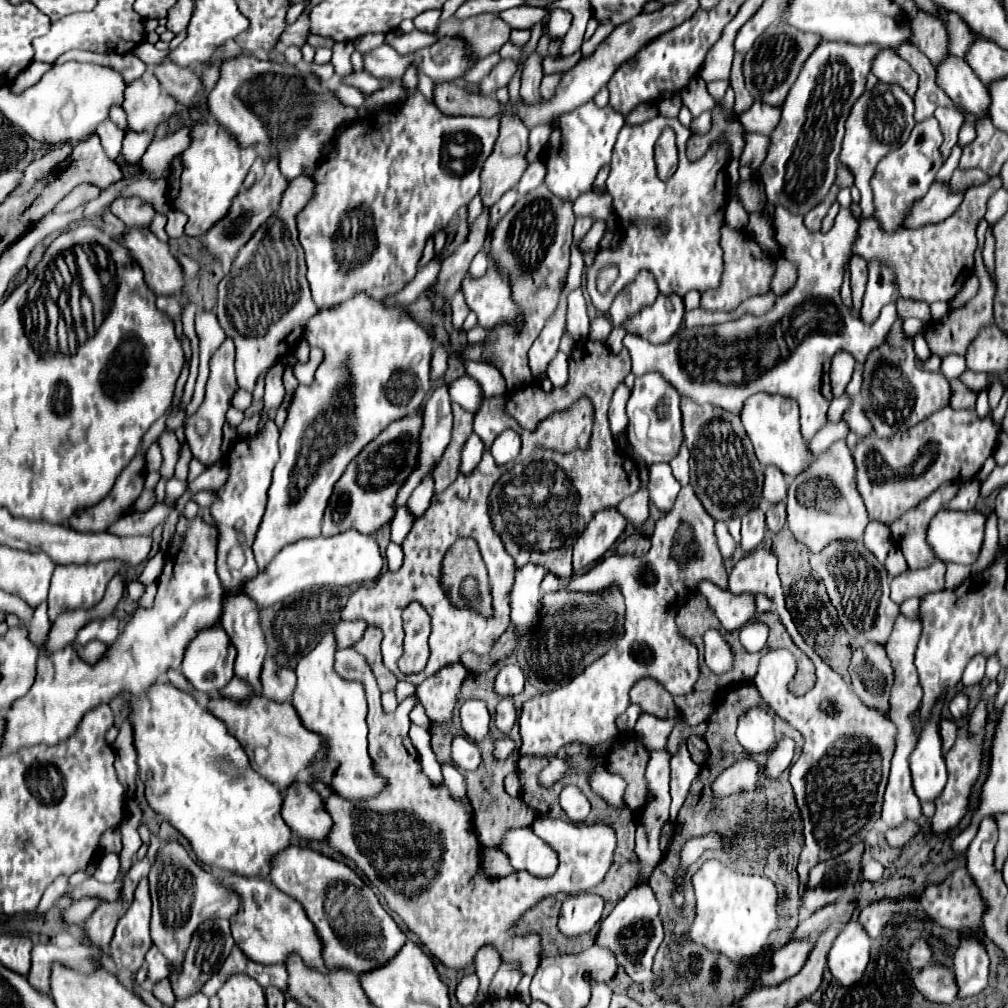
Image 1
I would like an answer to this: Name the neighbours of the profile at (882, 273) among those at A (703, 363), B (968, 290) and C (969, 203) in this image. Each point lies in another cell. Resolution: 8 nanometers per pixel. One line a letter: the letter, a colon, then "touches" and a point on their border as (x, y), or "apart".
A: touches (878, 316)
B: apart
C: touches (887, 266)

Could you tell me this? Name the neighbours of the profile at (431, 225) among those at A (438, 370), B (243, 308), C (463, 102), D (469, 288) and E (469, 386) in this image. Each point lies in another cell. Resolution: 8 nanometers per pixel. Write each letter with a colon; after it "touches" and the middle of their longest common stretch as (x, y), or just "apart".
A: apart
B: touches (302, 244)
C: touches (462, 116)
D: apart
E: apart

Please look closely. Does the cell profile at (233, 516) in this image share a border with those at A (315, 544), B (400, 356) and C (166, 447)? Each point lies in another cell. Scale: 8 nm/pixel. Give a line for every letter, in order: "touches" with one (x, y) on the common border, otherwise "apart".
A: touches (249, 578)
B: touches (266, 502)
C: apart

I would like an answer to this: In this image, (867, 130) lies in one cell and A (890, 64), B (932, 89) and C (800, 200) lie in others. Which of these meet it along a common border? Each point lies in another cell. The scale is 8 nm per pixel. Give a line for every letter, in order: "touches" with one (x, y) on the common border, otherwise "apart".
A: touches (900, 85)
B: touches (913, 110)
C: touches (844, 125)

